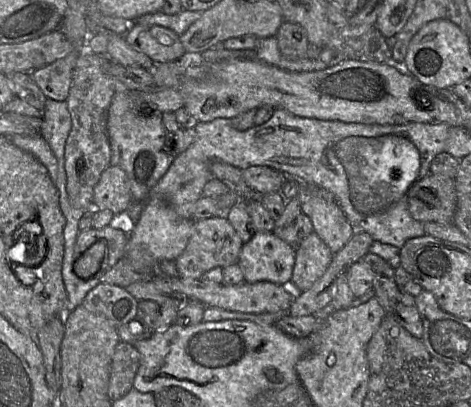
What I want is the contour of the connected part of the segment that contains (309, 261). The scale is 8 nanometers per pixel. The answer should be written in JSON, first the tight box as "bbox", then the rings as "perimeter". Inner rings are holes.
{"bbox":[290,232,333,292],"perimeter":[[[315,232],[310,233],[295,249],[290,289],[295,292],[309,289],[326,272],[333,256],[323,240]]]}

